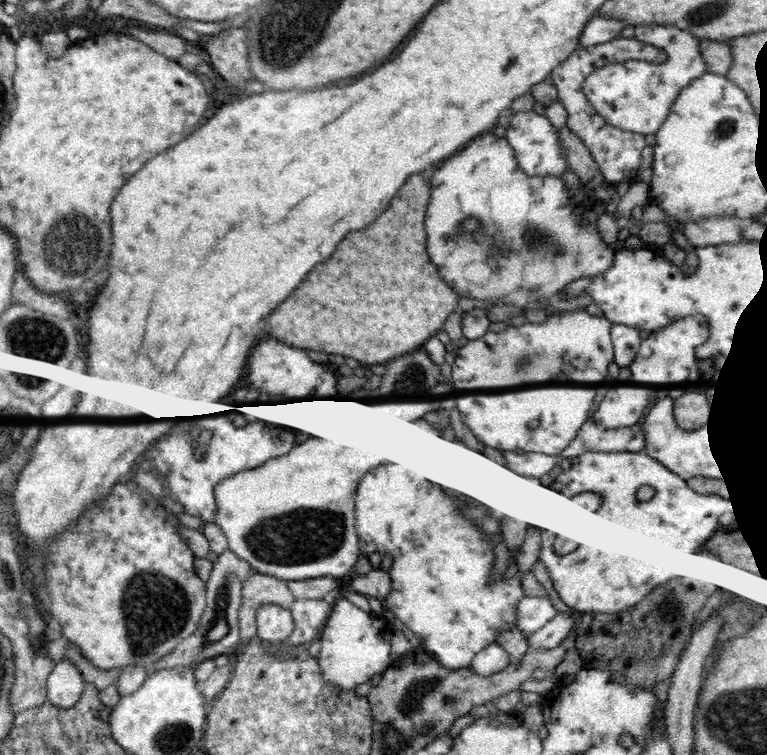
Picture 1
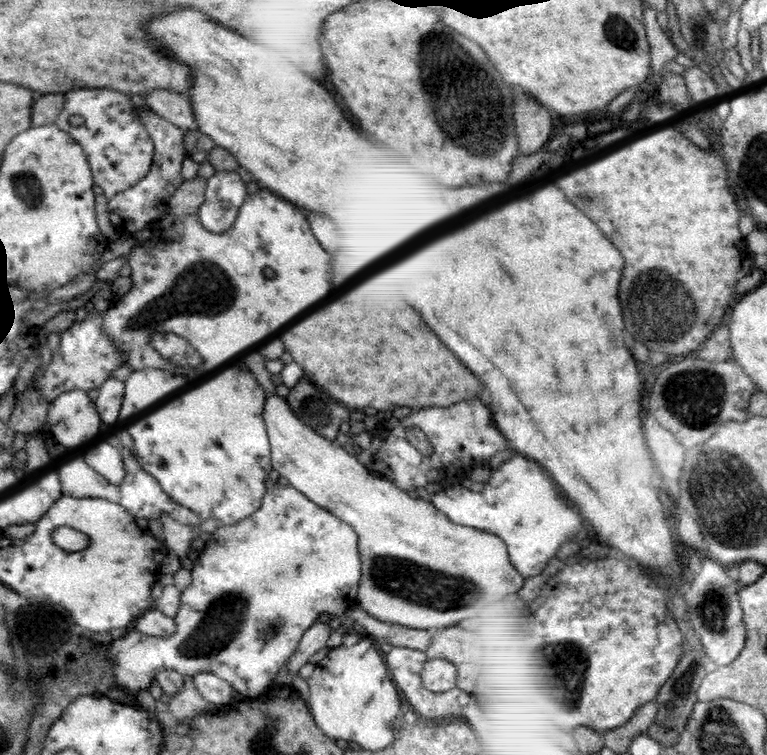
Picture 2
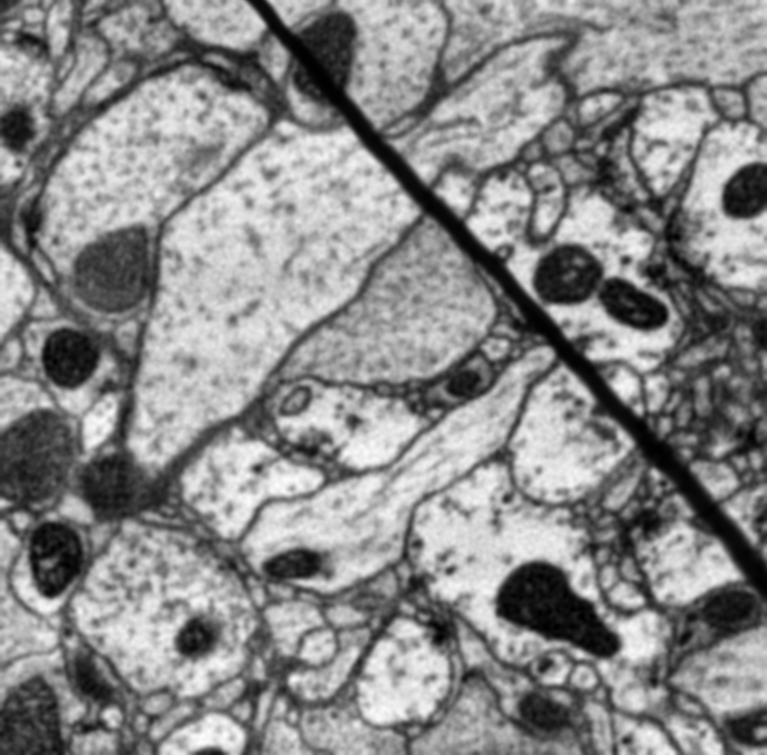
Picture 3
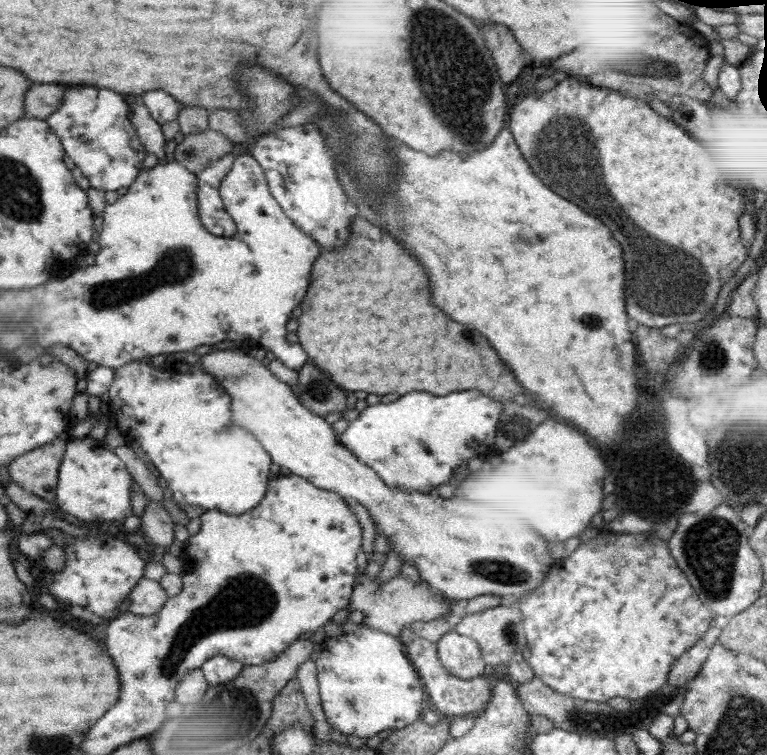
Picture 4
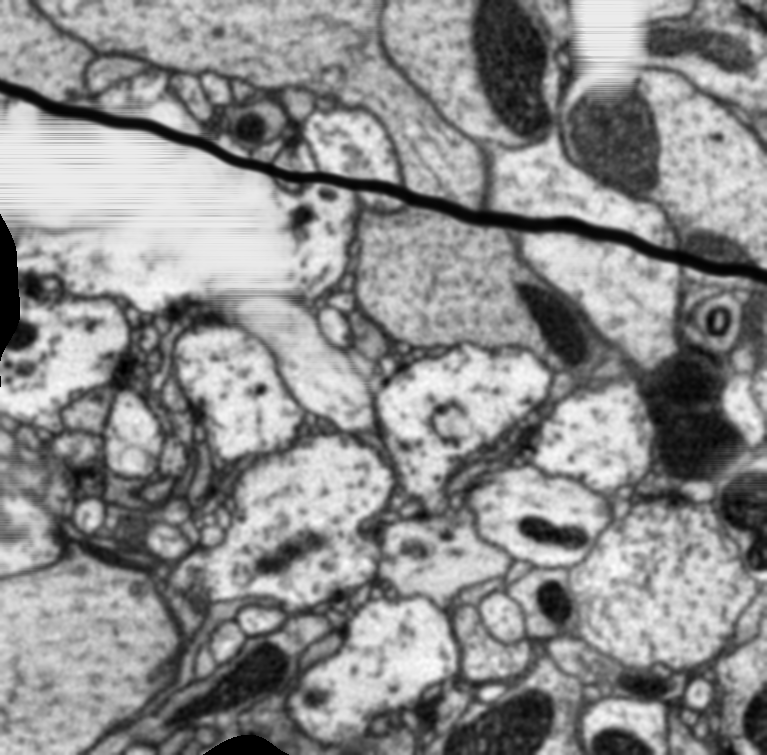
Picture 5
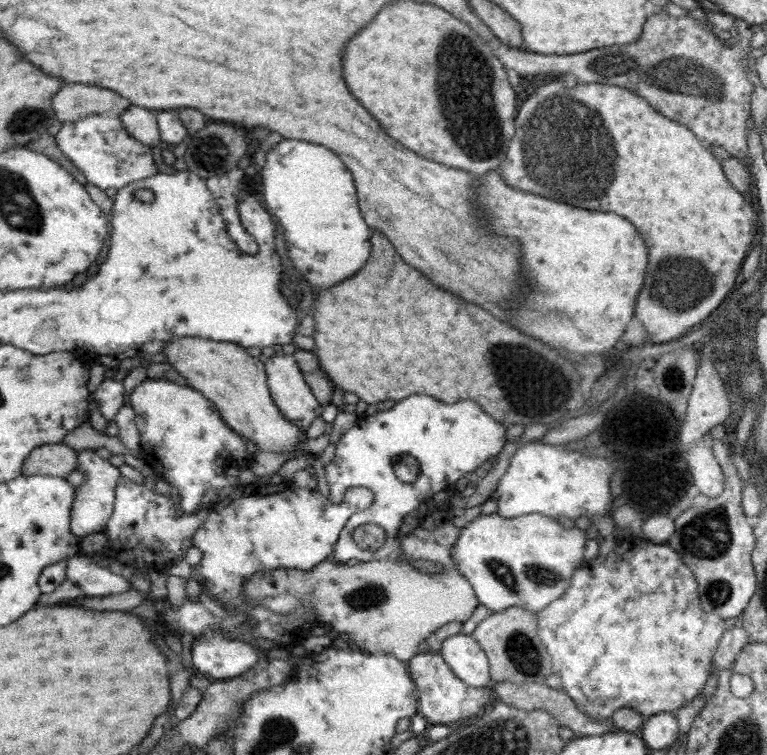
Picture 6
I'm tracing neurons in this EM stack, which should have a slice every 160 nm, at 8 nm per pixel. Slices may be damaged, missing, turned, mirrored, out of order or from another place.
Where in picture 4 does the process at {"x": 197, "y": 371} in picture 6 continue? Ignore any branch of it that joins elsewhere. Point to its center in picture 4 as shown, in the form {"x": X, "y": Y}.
{"x": 463, "y": 549}

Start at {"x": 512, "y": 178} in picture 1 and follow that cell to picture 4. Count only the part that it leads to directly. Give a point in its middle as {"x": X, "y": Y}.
{"x": 161, "y": 285}

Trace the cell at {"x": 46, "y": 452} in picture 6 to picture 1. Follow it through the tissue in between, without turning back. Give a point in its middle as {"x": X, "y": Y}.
{"x": 690, "y": 410}

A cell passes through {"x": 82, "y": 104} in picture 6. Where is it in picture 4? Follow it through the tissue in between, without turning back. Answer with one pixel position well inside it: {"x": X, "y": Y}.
{"x": 42, "y": 99}

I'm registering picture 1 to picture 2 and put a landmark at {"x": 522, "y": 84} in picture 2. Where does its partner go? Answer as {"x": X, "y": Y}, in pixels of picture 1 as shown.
{"x": 229, "y": 5}

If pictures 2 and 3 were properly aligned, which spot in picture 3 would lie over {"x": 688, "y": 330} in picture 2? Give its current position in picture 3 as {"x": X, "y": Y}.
{"x": 91, "y": 294}

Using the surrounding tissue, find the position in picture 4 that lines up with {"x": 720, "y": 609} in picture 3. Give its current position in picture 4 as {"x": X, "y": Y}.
{"x": 68, "y": 628}

